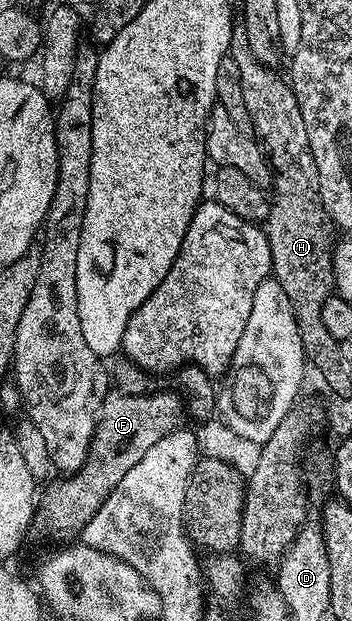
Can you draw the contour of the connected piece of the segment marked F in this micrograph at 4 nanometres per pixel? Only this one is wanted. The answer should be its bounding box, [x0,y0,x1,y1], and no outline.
[41,391,185,539]

